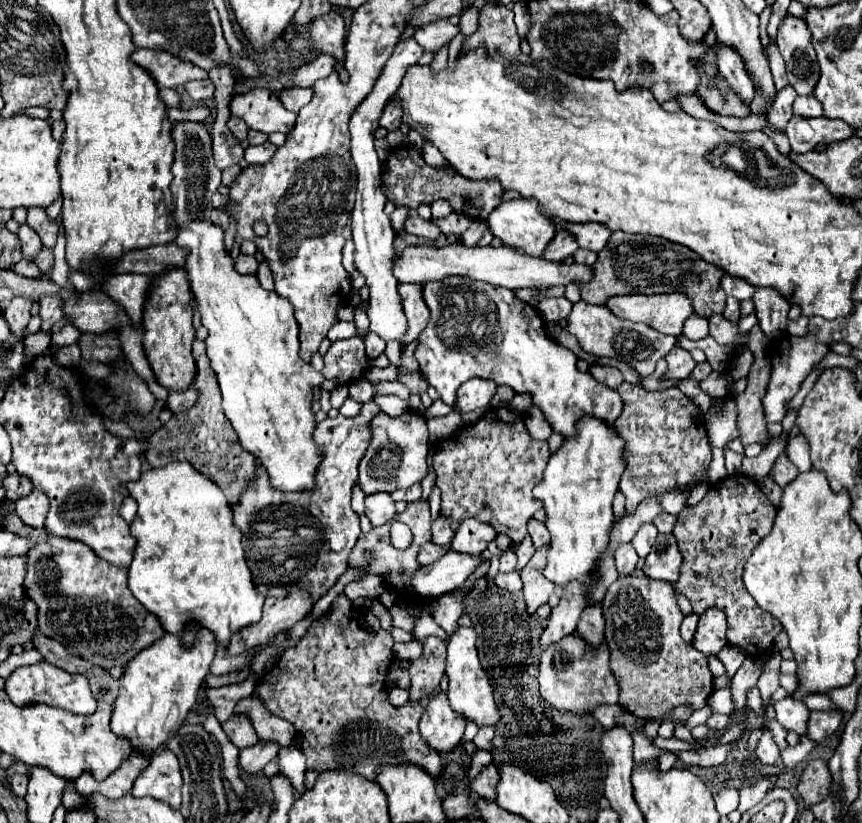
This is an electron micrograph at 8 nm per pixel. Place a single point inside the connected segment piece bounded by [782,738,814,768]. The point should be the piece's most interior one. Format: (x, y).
(791, 757)

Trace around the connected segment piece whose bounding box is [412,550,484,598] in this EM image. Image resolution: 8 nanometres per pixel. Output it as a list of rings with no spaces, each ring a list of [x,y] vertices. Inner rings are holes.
[[[450,550],[440,560],[422,566],[418,574],[414,574],[412,586],[420,598],[438,598],[462,586],[482,560],[482,556],[470,558],[468,554],[458,554]]]

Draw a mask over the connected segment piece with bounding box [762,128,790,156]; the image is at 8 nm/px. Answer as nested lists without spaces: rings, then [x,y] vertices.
[[[762,128],[762,132],[766,132],[766,136],[770,136],[774,142],[776,142],[776,146],[778,146],[778,150],[786,156],[788,152],[790,152],[790,142],[786,134],[780,134],[780,132],[774,132],[774,130],[770,130],[770,128]]]

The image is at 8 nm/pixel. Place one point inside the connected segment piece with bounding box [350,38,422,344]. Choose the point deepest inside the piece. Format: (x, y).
(372, 235)

